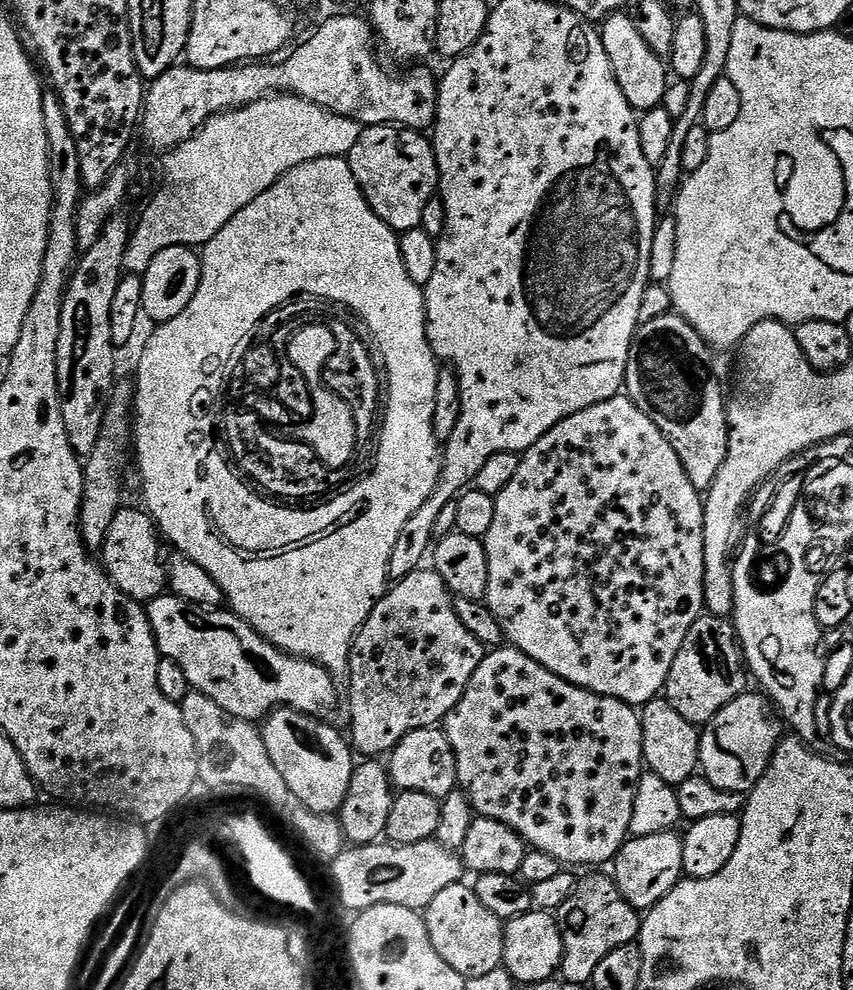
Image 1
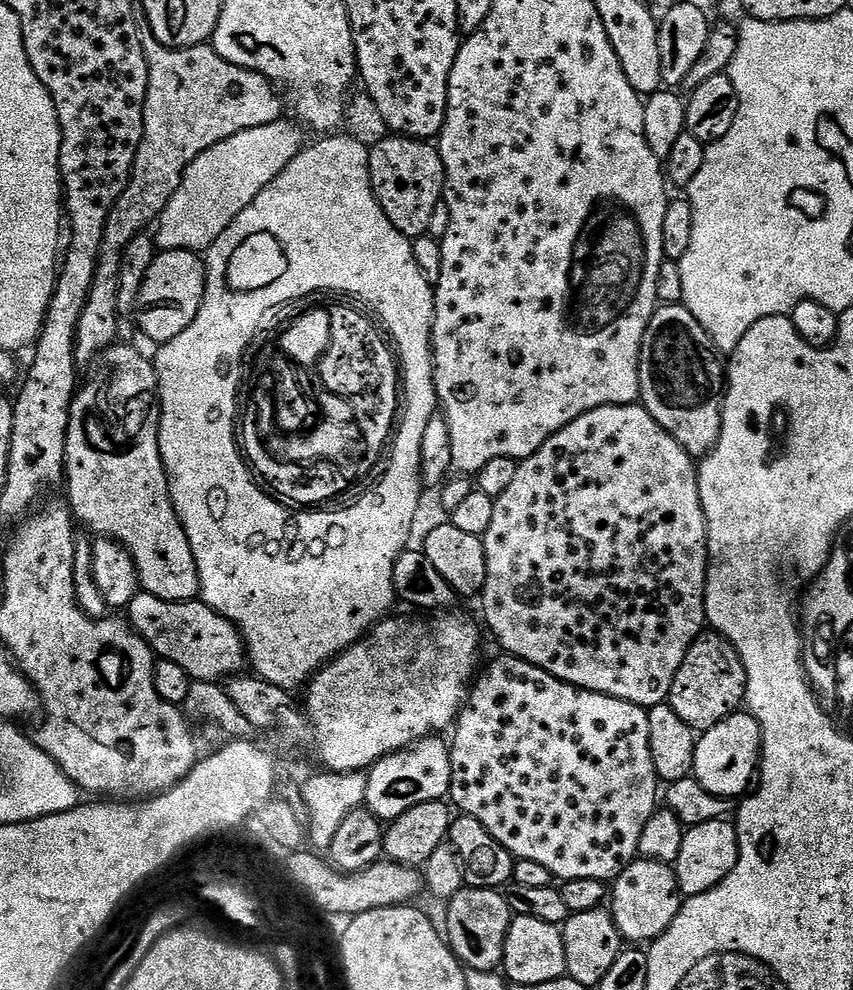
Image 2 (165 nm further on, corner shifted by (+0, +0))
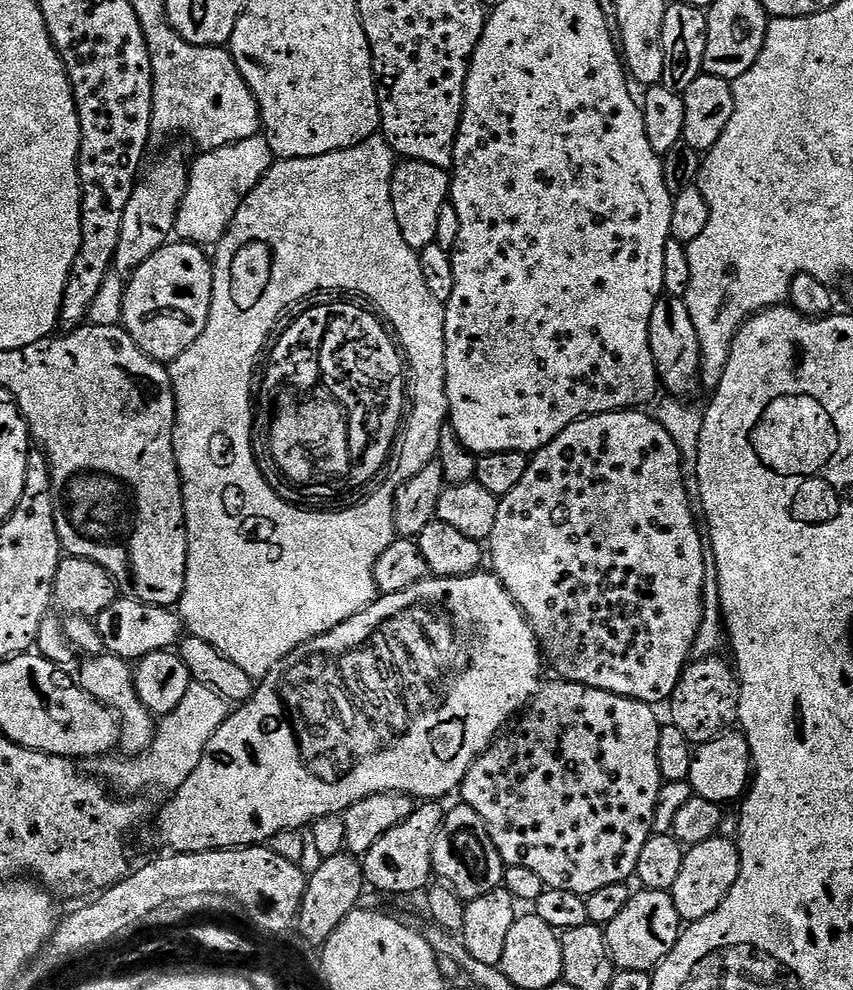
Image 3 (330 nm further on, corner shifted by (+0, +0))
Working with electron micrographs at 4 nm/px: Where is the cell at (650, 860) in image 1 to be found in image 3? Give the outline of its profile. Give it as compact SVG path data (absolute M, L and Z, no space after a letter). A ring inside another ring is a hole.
M644 888L633 891L630 902L622 909L622 914L606 926L608 949L617 969L625 972L651 973L674 950L682 931L682 921L674 906L671 891L659 892Z

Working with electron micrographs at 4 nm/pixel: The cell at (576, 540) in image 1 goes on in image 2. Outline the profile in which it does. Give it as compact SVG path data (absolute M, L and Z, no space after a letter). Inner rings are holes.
M639 403L607 404L601 408L590 410L586 414L579 416L574 422L570 422L558 434L554 434L550 437L533 456L528 457L527 460L519 461L519 466L518 474L514 474L514 483L507 488L506 494L502 494L495 500L494 518L490 521L490 530L486 530L486 534L482 538L484 541L484 549L486 550L486 586L482 593L485 620L483 620L483 623L486 625L486 628L486 623L488 623L489 630L496 635L497 642L504 647L501 649L503 649L507 655L517 656L520 660L530 662L534 666L546 670L551 676L557 676L559 680L573 684L575 688L585 688L591 692L601 692L607 696L613 696L619 700L637 704L639 708L645 710L665 703L670 694L670 690L674 686L674 678L678 674L678 670L682 666L682 662L686 658L690 646L701 636L706 628L704 587L708 581L708 523L704 517L704 511L702 510L702 502L700 501L700 477L693 457L688 455L688 451L684 449L670 433L662 426L658 426L658 422L654 422L654 418Z

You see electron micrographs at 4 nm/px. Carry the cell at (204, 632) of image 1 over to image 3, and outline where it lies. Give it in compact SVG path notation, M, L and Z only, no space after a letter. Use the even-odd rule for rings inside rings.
M117 598L110 606L106 606L106 610L102 610L100 616L95 617L94 622L98 626L98 634L102 634L105 653L129 662L138 662L146 654L175 649L182 639L182 621L172 608L163 608L131 598Z

